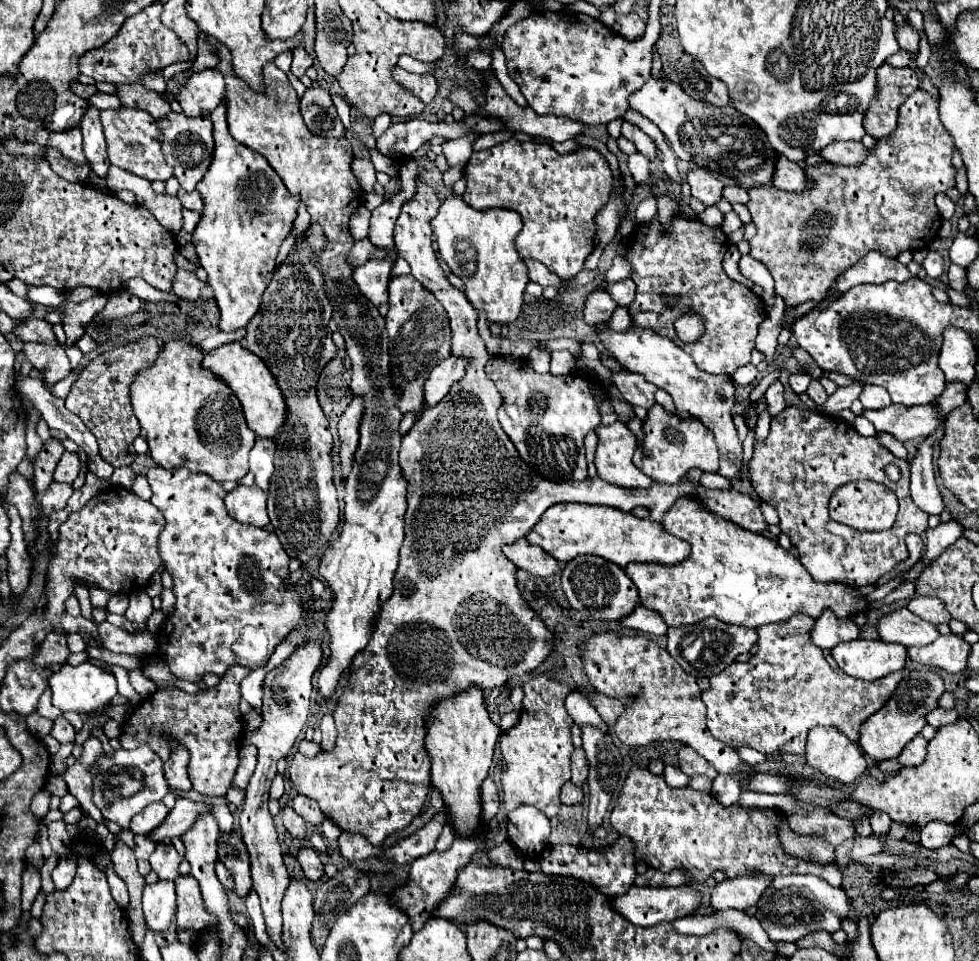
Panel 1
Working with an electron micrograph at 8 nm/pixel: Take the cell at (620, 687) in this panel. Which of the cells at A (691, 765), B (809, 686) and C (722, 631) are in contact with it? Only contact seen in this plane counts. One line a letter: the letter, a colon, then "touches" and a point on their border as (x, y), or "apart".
A: touches (702, 756)
B: touches (721, 740)
C: touches (680, 665)

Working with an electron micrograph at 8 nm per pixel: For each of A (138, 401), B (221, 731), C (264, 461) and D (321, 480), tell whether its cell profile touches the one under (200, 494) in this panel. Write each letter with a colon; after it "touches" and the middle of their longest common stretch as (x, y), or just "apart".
A: touches (189, 471)
B: touches (237, 665)
C: apart
D: touches (282, 545)

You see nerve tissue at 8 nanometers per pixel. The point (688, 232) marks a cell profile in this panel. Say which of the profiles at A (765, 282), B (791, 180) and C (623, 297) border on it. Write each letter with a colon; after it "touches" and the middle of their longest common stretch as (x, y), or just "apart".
A: touches (764, 304)
B: apart
C: touches (635, 290)

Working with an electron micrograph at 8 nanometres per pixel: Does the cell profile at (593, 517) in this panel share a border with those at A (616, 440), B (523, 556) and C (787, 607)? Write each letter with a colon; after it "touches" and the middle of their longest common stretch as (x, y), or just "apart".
A: apart
B: touches (543, 549)
C: touches (664, 563)

